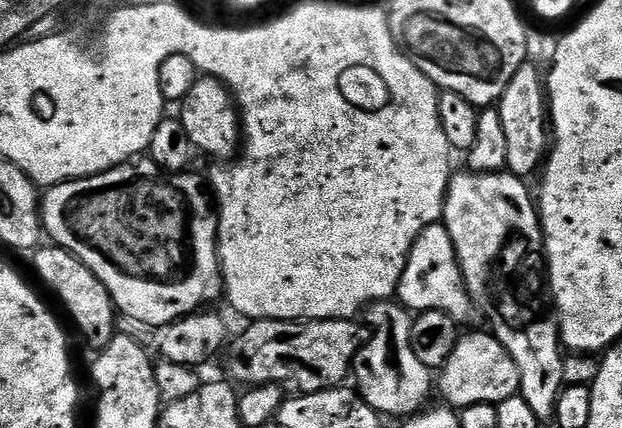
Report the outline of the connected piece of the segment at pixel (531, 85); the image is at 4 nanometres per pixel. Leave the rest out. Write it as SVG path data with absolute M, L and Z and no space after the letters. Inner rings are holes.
M532 62L515 70L515 76L507 82L507 90L503 90L496 107L499 118L503 118L503 135L507 137L506 169L515 176L529 178L533 171L536 173L542 167L547 156L547 88L542 73L541 76L537 73Z

